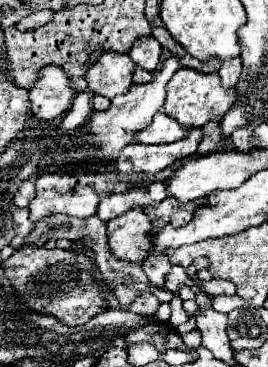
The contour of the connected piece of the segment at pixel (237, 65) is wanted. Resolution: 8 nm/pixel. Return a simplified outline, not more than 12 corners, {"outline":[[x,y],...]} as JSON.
{"outline":[[240,58],[222,62],[218,74],[222,86],[234,88],[240,72]]}

